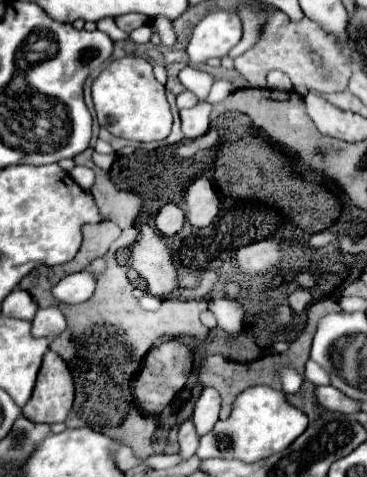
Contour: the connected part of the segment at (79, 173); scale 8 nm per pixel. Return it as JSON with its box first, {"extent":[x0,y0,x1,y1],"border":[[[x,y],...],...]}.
{"extent":[69,165,95,189],"border":[[[77,165],[69,175],[71,175],[73,181],[75,181],[77,185],[81,185],[83,189],[85,189],[85,187],[91,187],[93,181],[95,181],[95,171],[89,169],[89,167],[79,167],[79,165]]]}

